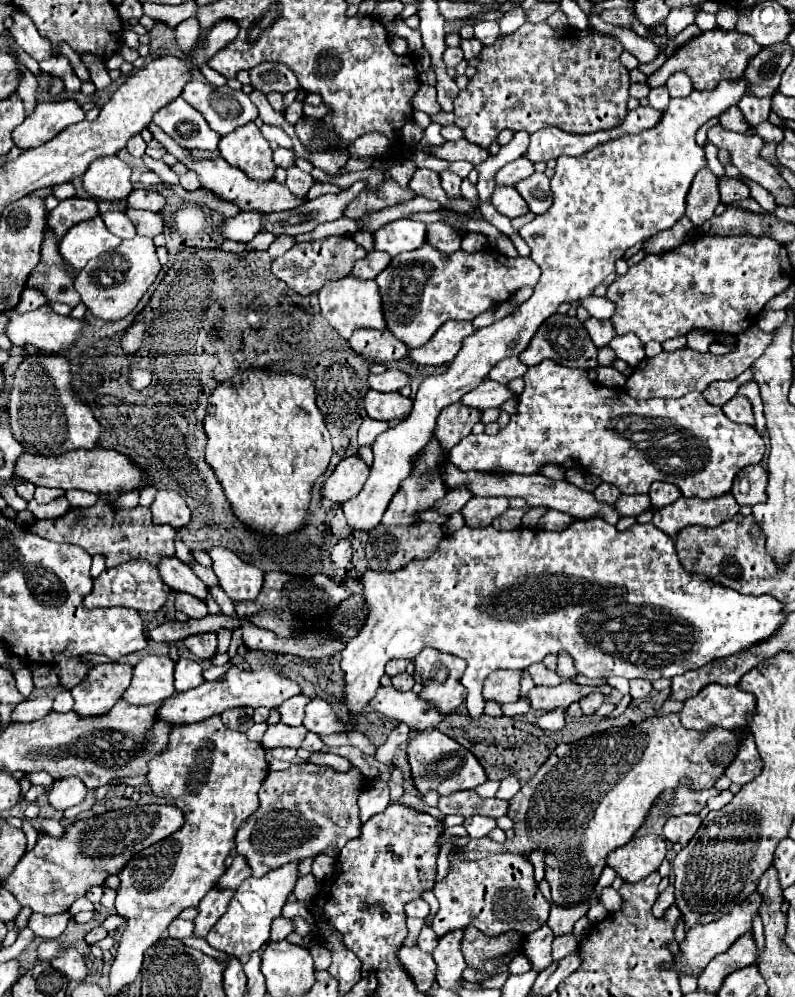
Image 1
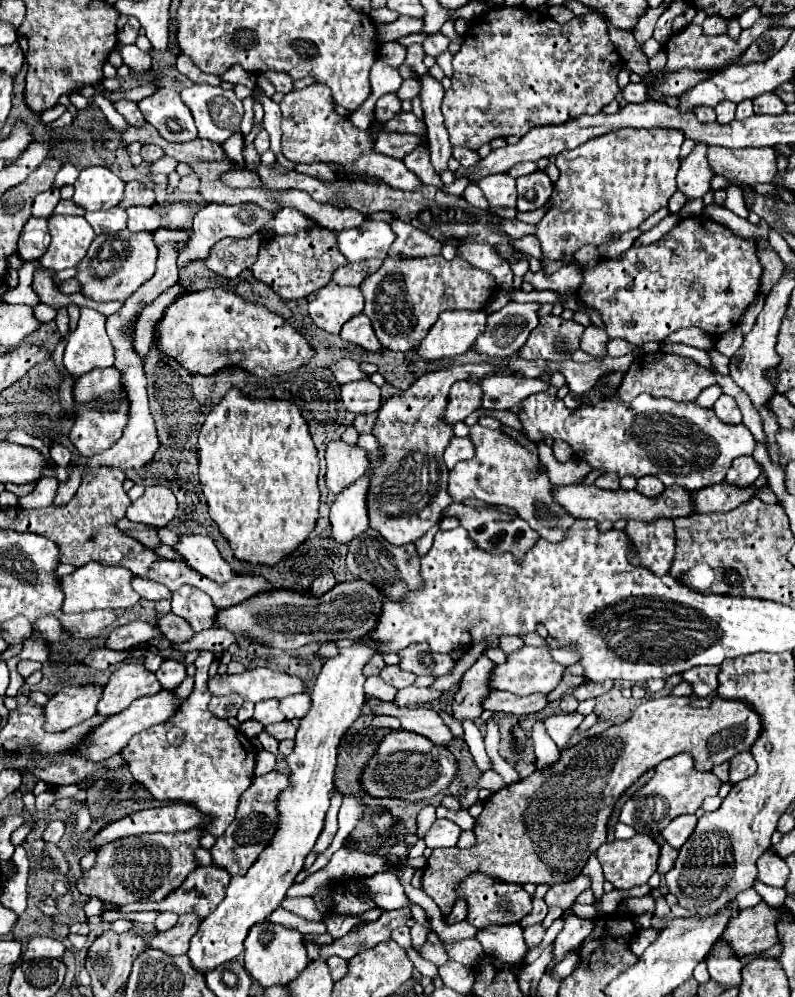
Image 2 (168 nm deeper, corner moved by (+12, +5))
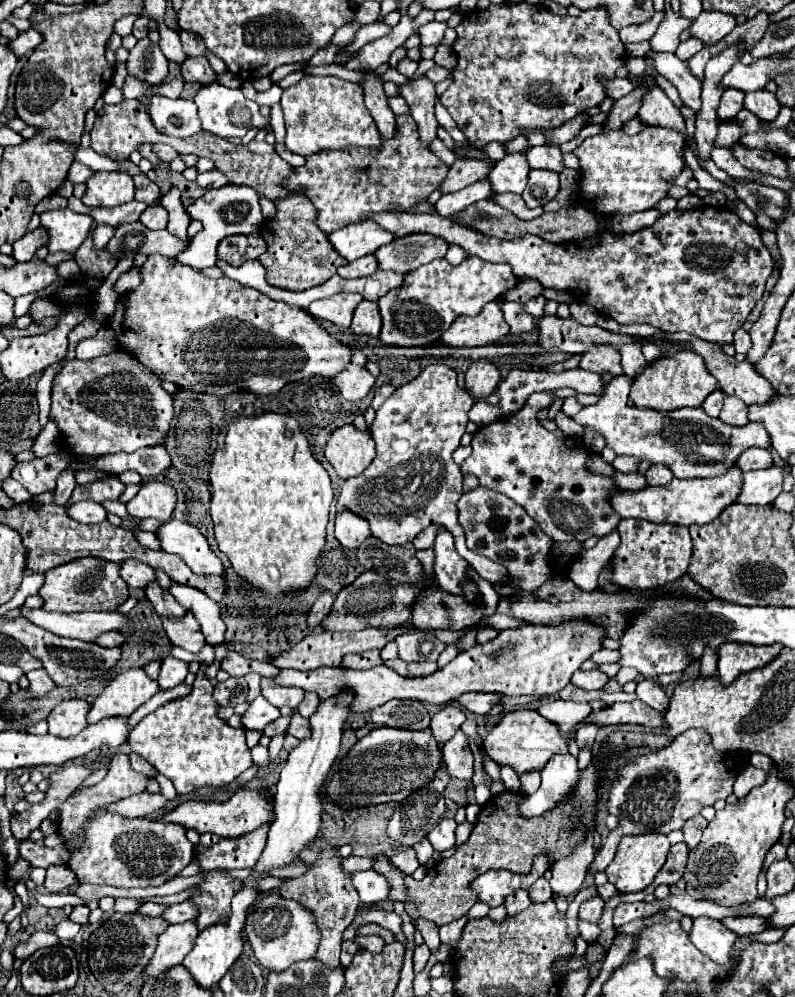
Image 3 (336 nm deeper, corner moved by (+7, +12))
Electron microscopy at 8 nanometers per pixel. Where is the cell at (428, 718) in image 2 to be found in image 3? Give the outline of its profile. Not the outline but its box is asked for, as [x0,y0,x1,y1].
[443,731,473,781]

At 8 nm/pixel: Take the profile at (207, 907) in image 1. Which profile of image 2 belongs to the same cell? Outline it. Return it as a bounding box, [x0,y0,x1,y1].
[150,912,200,954]

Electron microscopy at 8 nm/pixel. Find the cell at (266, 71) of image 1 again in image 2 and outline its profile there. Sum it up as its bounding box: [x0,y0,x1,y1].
[264,72,294,94]

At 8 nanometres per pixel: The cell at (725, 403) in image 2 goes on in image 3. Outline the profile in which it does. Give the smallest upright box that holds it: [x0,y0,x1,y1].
[719,397,749,427]

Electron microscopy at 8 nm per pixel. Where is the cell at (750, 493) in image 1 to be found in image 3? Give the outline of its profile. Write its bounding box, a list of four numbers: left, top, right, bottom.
[737,449,773,471]

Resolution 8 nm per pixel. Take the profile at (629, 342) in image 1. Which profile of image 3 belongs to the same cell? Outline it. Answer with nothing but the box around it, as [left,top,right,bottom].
[619,343,647,377]

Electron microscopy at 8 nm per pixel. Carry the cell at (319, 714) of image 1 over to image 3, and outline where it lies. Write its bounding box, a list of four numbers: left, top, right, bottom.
[261,679,303,709]

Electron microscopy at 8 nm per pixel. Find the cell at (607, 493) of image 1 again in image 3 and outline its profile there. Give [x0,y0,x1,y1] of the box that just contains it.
[613,455,639,473]

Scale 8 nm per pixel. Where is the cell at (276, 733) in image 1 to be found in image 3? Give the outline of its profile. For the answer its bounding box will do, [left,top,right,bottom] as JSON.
[289,715,311,739]

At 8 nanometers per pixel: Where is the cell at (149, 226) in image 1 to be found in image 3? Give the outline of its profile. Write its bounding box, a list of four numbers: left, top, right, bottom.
[139,205,167,229]

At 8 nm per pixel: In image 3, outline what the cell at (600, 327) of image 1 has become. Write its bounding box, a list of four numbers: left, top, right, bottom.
[579,347,623,377]

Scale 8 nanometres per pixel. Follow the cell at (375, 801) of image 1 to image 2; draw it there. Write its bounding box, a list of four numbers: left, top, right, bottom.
[295,794,368,883]

